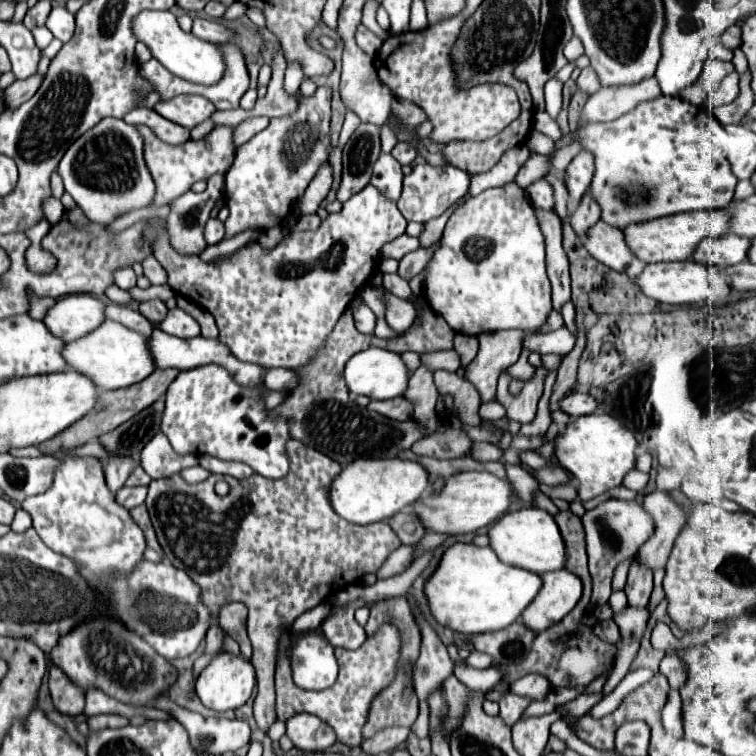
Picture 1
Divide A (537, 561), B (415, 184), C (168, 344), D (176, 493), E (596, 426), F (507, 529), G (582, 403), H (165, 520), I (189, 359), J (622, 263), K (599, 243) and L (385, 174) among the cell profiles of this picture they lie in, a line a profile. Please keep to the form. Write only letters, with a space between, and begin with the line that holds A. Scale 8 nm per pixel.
A F
B
C I
D H
E
G
J K
L

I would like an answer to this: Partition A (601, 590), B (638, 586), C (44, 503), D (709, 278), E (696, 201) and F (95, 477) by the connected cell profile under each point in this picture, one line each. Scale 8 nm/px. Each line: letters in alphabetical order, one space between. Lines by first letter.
A
B
C F
D
E

